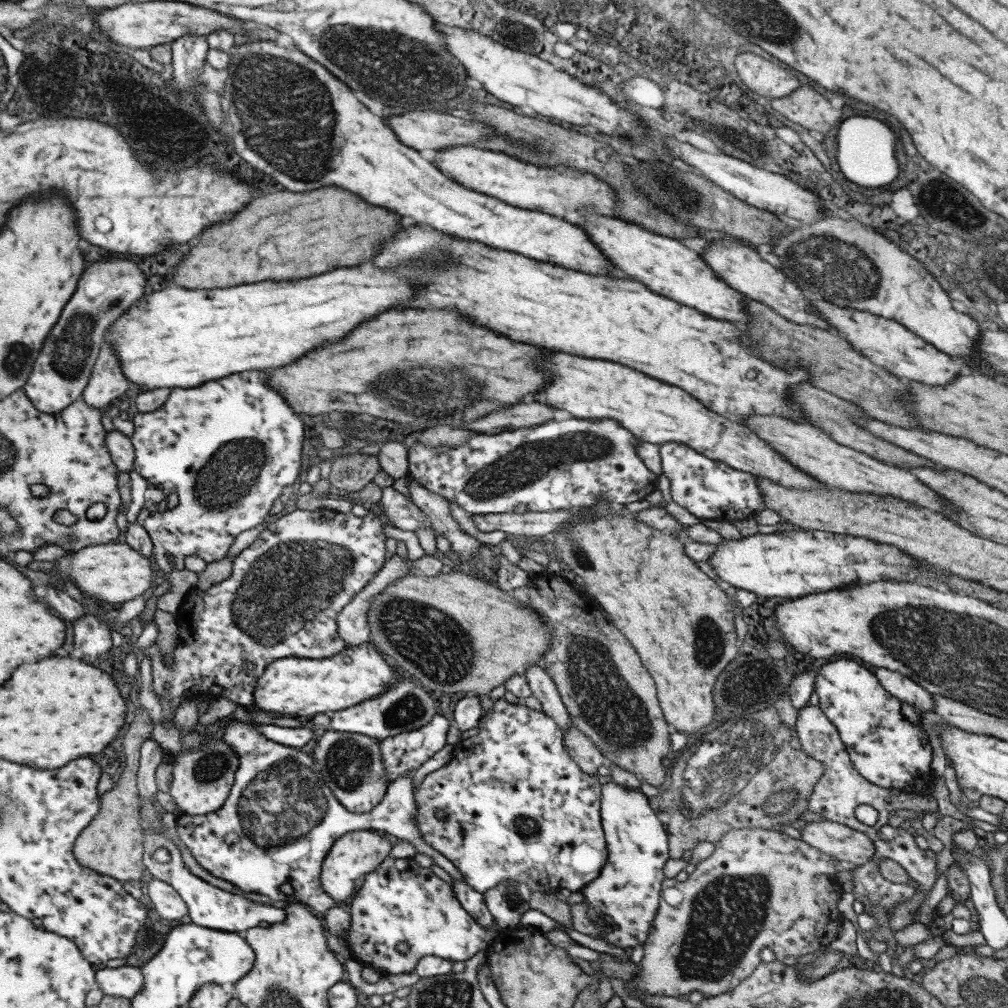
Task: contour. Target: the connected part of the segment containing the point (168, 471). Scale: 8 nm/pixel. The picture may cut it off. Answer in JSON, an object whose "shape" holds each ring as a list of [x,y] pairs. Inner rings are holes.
{"shape":[[[239,372],[234,373],[232,376],[226,378],[219,378],[218,380],[211,380],[192,388],[172,388],[166,402],[163,406],[153,410],[152,412],[139,412],[132,418],[135,424],[135,430],[130,440],[134,447],[134,470],[145,478],[147,482],[152,484],[160,484],[160,482],[174,482],[176,490],[178,490],[178,498],[180,504],[172,510],[164,510],[162,514],[150,514],[144,507],[139,513],[139,524],[147,531],[151,542],[153,543],[153,554],[156,566],[160,569],[160,574],[165,572],[169,573],[171,570],[184,570],[184,559],[188,556],[198,556],[206,564],[216,563],[223,560],[230,549],[232,543],[238,535],[246,530],[256,528],[262,522],[265,522],[270,515],[270,508],[279,498],[286,486],[291,486],[296,482],[298,474],[300,474],[301,453],[304,442],[304,423],[302,422],[301,415],[294,412],[286,400],[282,400],[284,396],[280,396],[280,392],[274,392],[268,384],[266,384],[266,374],[270,372]]]}

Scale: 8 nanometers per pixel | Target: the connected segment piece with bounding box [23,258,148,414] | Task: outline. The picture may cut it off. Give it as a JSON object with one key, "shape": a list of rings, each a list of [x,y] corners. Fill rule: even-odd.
{"shape":[[[107,258],[84,268],[78,287],[64,306],[60,320],[52,327],[33,364],[32,372],[23,389],[36,410],[44,414],[56,414],[82,396],[92,374],[92,366],[104,344],[104,330],[130,309],[145,293],[148,283],[142,268],[131,261]]]}

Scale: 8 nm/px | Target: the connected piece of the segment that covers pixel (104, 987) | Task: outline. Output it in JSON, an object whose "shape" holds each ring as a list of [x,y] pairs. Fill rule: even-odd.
{"shape":[[[124,965],[117,968],[103,966],[95,971],[96,985],[105,996],[136,997],[144,985],[141,968]]]}

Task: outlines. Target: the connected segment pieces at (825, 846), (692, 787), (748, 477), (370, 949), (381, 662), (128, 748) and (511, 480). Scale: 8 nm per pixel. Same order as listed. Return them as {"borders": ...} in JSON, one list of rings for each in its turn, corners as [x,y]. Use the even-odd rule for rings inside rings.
{"borders":[[[[830,821],[809,822],[800,829],[800,840],[836,860],[862,865],[874,856],[874,844],[865,834]]],[[[768,708],[760,712],[759,716],[753,718],[750,726],[742,722],[740,727],[733,726],[730,734],[725,731],[726,726],[719,726],[713,732],[703,736],[700,739],[702,742],[697,741],[684,750],[677,762],[668,768],[672,770],[670,787],[661,792],[660,799],[648,799],[650,806],[656,809],[655,813],[667,832],[670,858],[674,860],[682,858],[685,850],[692,850],[704,840],[715,845],[722,839],[724,833],[732,829],[774,829],[782,832],[782,825],[788,825],[793,820],[800,819],[800,815],[808,810],[807,803],[814,792],[814,785],[824,773],[822,763],[802,750],[795,727],[788,728],[783,724],[776,708]],[[782,788],[798,790],[795,804],[788,807],[786,813],[772,817],[770,813],[764,811],[764,807],[773,794]]],[[[662,443],[660,458],[662,474],[670,480],[672,500],[700,520],[724,520],[730,523],[754,518],[766,509],[760,486],[750,473],[730,468],[726,463],[712,460],[680,443]]],[[[387,857],[380,866],[364,876],[362,888],[348,901],[351,907],[351,926],[347,931],[348,943],[354,950],[355,958],[385,974],[414,972],[420,958],[426,955],[439,956],[453,963],[467,961],[481,950],[487,950],[493,943],[498,930],[488,930],[461,907],[452,886],[434,874],[430,867],[422,867],[413,858],[399,862]],[[408,942],[406,953],[398,952],[396,944]]],[[[368,642],[346,647],[335,656],[324,659],[279,659],[271,662],[264,674],[255,680],[253,708],[271,715],[306,716],[308,719],[320,712],[329,715],[390,690],[394,686],[395,669]]],[[[144,707],[136,710],[134,722],[124,734],[122,750],[125,755],[122,772],[115,778],[114,787],[109,792],[99,796],[100,811],[94,815],[92,822],[76,837],[74,856],[80,866],[90,868],[94,872],[111,876],[116,880],[142,880],[146,870],[143,863],[143,826],[140,820],[139,795],[137,792],[137,770],[139,767],[139,752],[142,742],[151,736],[154,722]]],[[[576,417],[559,422],[549,420],[499,433],[476,433],[456,447],[428,447],[422,441],[416,441],[409,447],[408,473],[420,486],[444,496],[471,516],[516,513],[518,506],[524,506],[524,513],[578,509],[592,506],[600,498],[608,504],[622,506],[645,499],[658,488],[658,475],[636,454],[636,443],[640,441],[644,440],[622,428],[616,420],[578,420]]]]}

